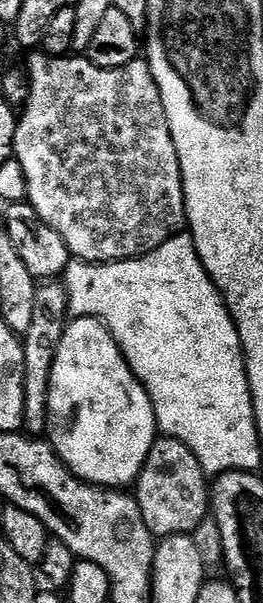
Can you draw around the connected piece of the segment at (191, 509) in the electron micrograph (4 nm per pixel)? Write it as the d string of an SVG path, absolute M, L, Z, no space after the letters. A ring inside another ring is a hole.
M157 437L150 456L144 461L144 467L140 470L140 477L134 483L134 497L136 503L140 505L142 520L146 520L146 528L160 540L169 538L171 534L191 535L198 528L200 521L210 514L209 479L200 462L177 438Z

